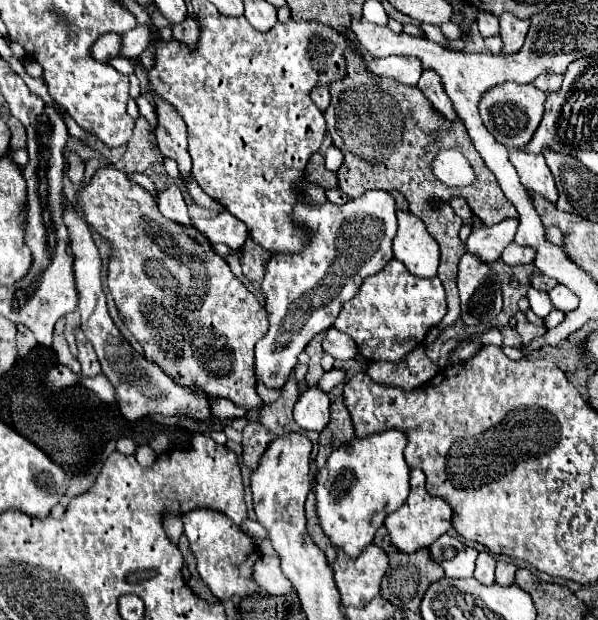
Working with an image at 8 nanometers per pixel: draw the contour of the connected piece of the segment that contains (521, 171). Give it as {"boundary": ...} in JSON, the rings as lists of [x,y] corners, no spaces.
{"boundary":[[[511,148],[509,158],[511,158],[511,164],[515,166],[515,170],[521,178],[521,184],[527,190],[541,194],[543,198],[555,202],[557,188],[555,188],[555,182],[553,182],[553,174],[547,168],[545,158],[541,154],[527,154],[523,150]]]}

